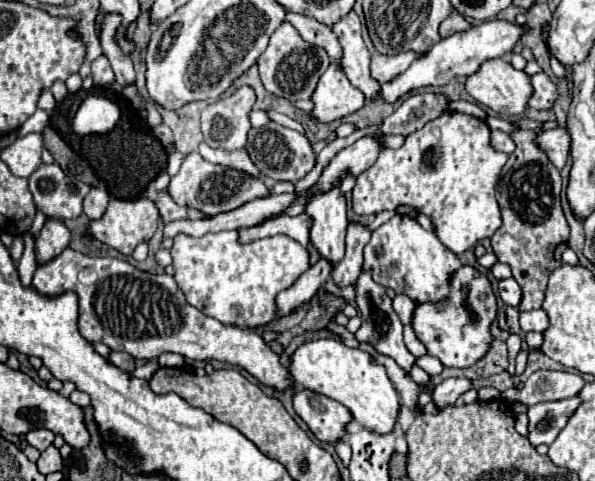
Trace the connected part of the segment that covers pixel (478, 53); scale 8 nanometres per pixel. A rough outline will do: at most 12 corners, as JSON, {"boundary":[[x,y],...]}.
{"boundary":[[496,19],[446,37],[396,81],[392,103],[504,57],[524,27]]}

